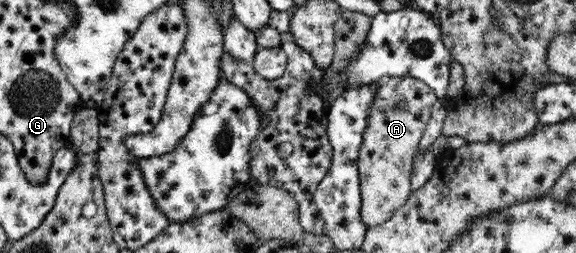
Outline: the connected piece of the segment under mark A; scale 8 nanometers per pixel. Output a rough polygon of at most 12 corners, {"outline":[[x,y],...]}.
{"outline":[[423,80],[376,88],[357,159],[361,222],[390,221],[432,105]]}

